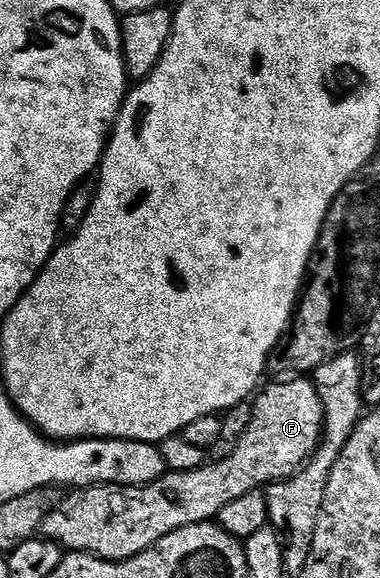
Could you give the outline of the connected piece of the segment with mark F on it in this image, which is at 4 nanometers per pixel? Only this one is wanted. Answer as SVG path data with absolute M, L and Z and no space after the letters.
M288 378L292 379L286 380L285 383L272 383L268 388L265 386L255 396L250 429L246 429L242 441L238 441L230 457L205 462L203 467L193 471L166 473L147 487L123 487L113 483L102 483L73 490L65 494L44 519L43 538L54 541L68 553L81 551L113 561L129 559L150 549L162 537L174 533L174 529L215 520L222 508L230 505L230 501L235 501L237 497L243 497L251 491L259 491L265 485L281 479L289 479L308 462L308 456L316 452L320 437L324 434L324 410L311 378Z

